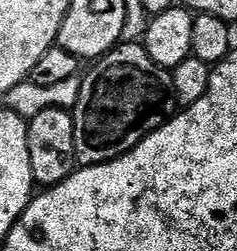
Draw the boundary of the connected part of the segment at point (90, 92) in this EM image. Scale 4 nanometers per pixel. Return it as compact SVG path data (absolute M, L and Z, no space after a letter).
M121 42L91 67L94 68L87 75L81 76L82 88L72 108L76 145L74 157L78 167L91 167L119 159L176 114L173 74L167 68L156 65L141 42Z

